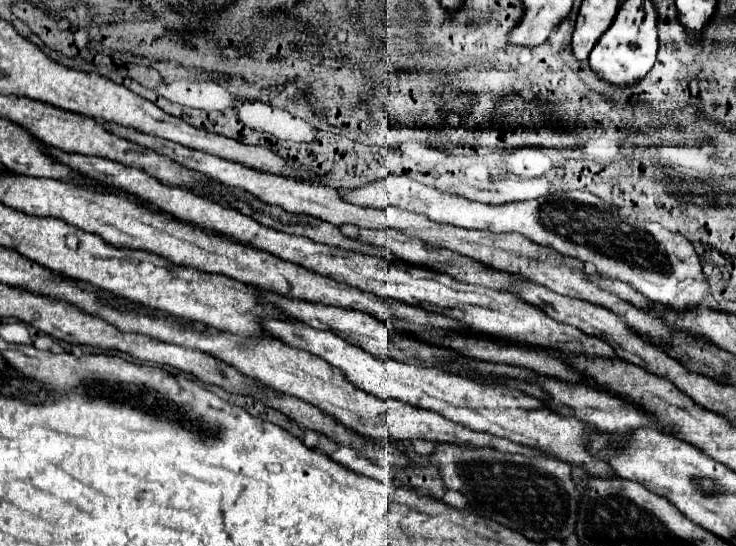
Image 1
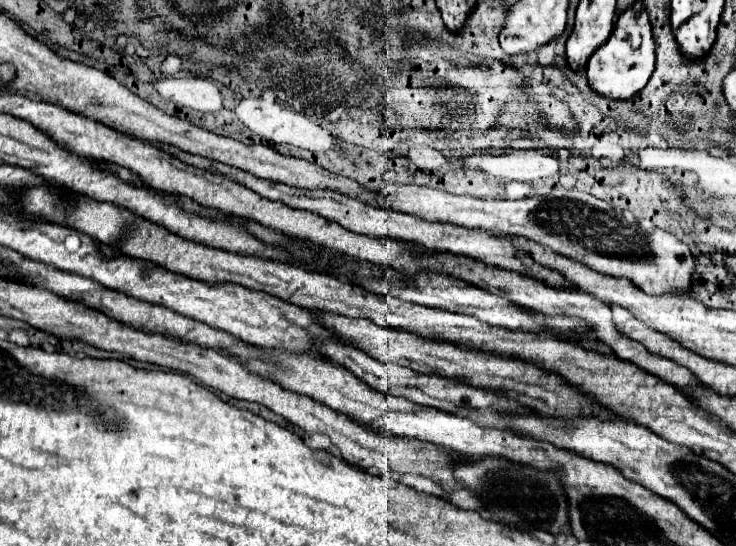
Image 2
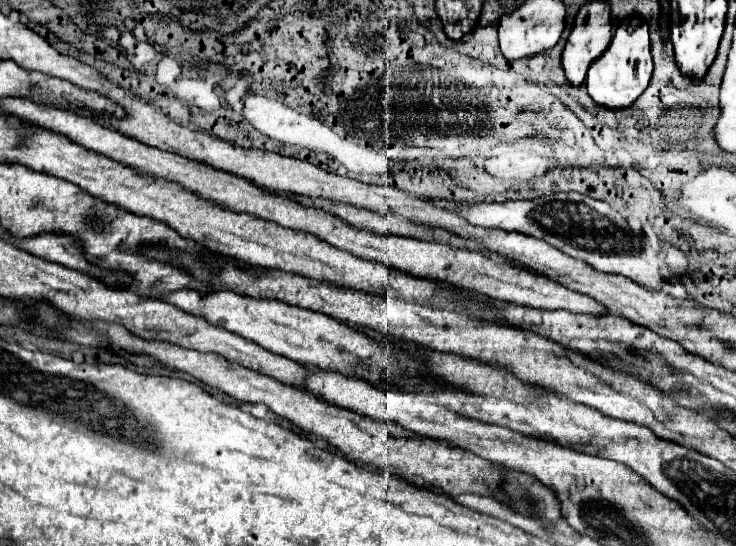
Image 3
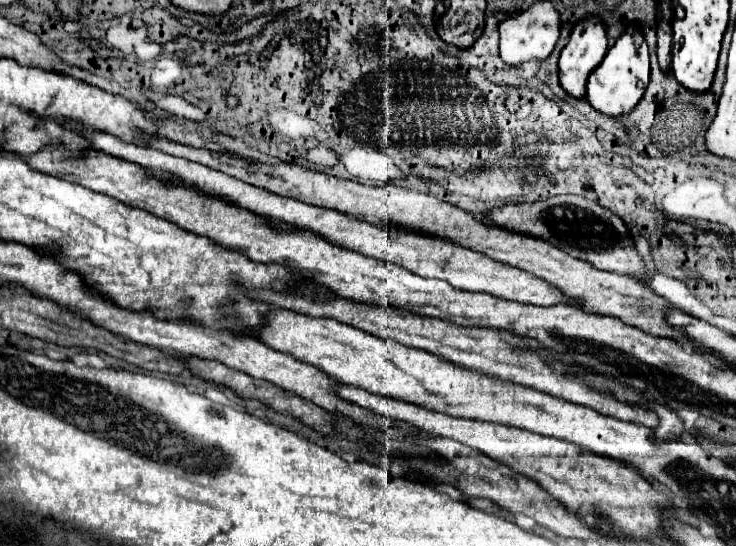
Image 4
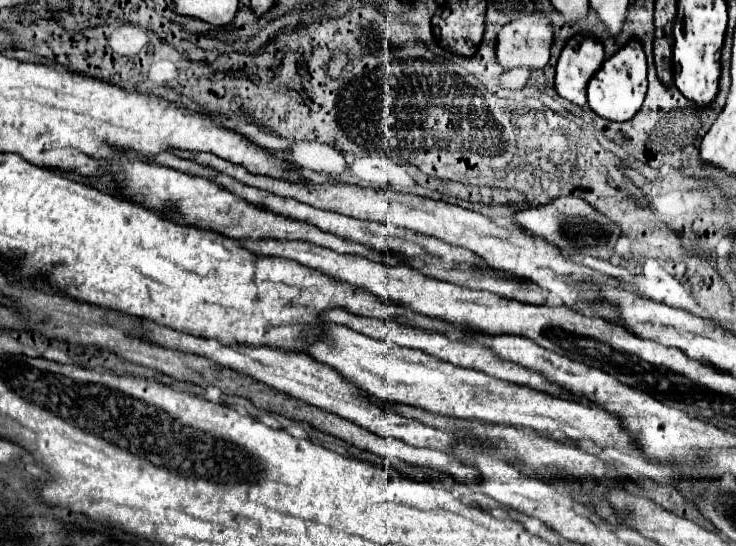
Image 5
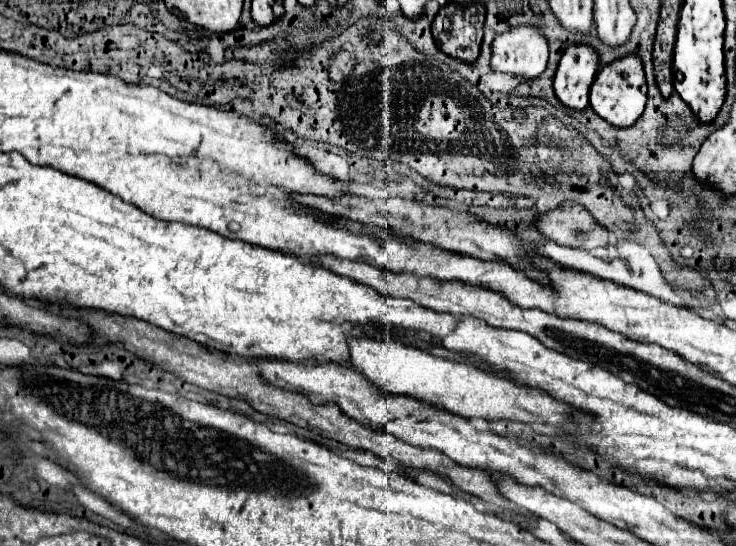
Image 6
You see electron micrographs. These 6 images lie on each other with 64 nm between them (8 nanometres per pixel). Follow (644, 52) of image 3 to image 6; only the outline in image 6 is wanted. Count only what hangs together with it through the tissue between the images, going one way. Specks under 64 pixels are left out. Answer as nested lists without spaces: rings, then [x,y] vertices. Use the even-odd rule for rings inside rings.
[[[638,54],[622,56],[618,60],[606,64],[598,72],[598,76],[590,88],[592,110],[614,126],[632,126],[642,116],[644,104],[646,104],[646,76],[644,76],[644,66],[642,66],[642,60]]]

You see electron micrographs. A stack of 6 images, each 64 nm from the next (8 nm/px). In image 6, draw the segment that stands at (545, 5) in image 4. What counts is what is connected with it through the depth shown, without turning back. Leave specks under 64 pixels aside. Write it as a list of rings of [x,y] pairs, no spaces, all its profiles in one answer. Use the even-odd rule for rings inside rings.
[[[514,26],[492,42],[490,66],[496,72],[512,72],[536,78],[548,64],[548,38],[536,26]]]

